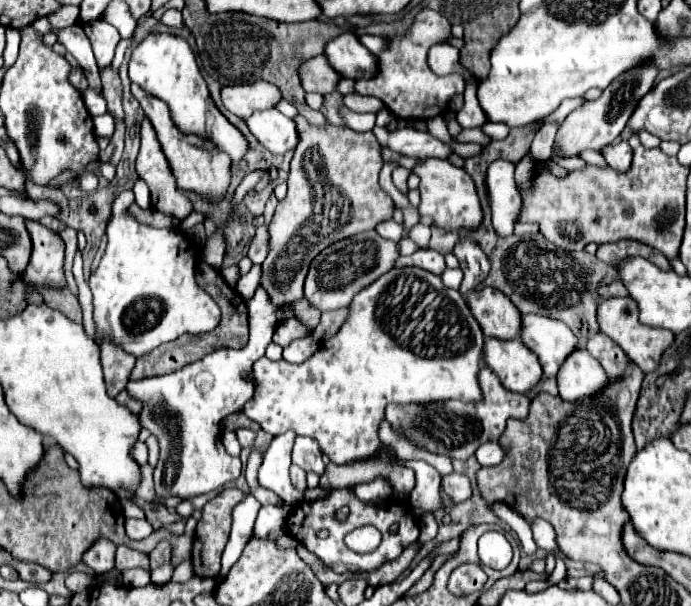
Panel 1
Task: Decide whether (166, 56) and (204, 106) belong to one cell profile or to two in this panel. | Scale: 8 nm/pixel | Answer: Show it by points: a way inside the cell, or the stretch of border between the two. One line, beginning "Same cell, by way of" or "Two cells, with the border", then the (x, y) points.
Same cell, by way of (179, 99)

